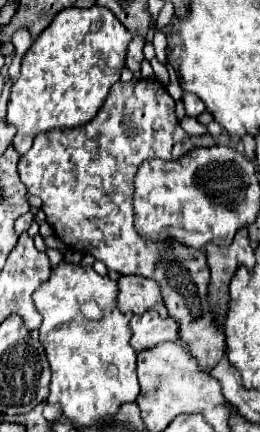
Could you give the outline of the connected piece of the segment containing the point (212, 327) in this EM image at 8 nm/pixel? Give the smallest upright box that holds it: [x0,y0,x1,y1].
[18,78,228,374]

